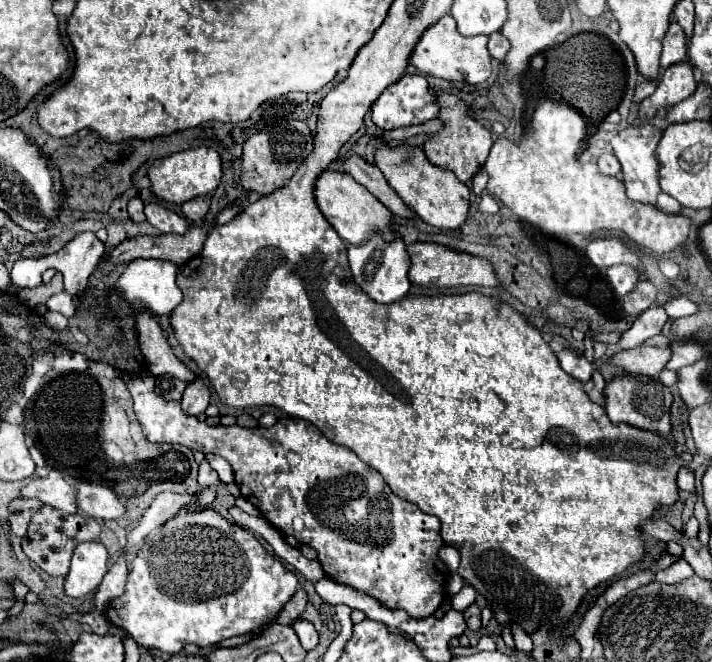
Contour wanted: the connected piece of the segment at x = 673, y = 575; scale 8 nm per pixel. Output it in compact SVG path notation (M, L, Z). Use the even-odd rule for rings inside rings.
M679 558L679 560L673 562L669 568L659 570L659 572L655 574L655 578L657 578L659 582L663 582L663 584L677 584L677 582L683 582L685 578L691 578L691 576L693 576L693 568L691 568L689 562L683 560L683 558Z

